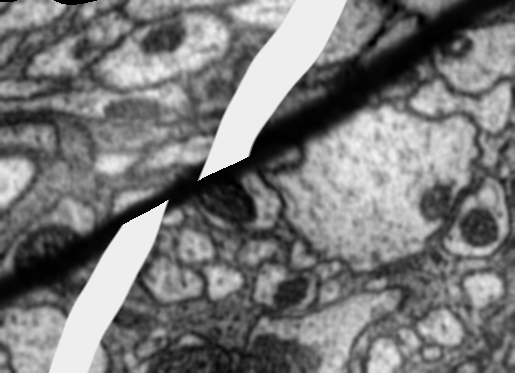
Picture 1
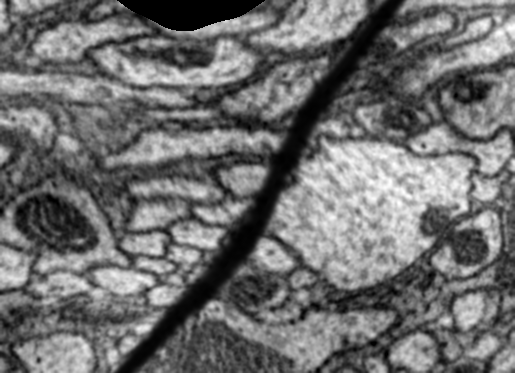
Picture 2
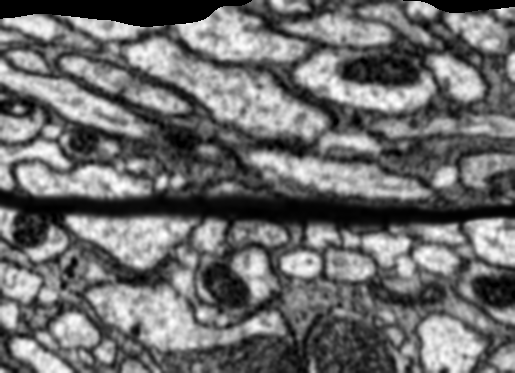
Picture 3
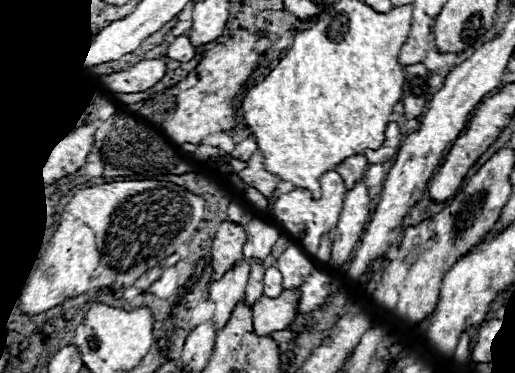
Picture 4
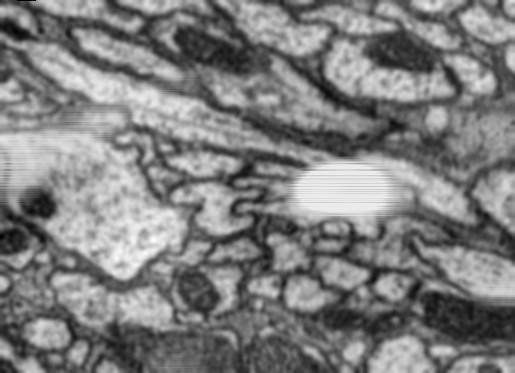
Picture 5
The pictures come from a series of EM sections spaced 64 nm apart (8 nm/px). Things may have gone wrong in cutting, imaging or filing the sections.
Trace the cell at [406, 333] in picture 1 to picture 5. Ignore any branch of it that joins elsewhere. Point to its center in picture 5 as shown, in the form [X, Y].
[77, 355]

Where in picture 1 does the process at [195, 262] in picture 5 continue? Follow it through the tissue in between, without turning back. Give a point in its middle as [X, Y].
[298, 258]

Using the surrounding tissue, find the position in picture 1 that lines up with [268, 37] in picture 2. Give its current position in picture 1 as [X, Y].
[223, 15]

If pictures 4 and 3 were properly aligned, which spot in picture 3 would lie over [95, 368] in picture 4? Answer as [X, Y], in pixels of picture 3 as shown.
[462, 363]

